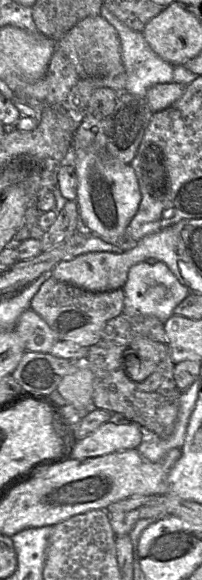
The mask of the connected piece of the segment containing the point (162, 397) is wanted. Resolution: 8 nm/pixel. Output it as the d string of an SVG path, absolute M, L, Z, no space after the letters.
M124 312L110 319L100 339L89 347L85 364L93 373L93 404L121 420L137 423L160 438L170 437L179 413L179 390L174 381L170 351L166 351L154 371L141 381L132 381L124 370L124 351L135 337L147 337L160 344L167 344L163 322L148 315L130 316Z

